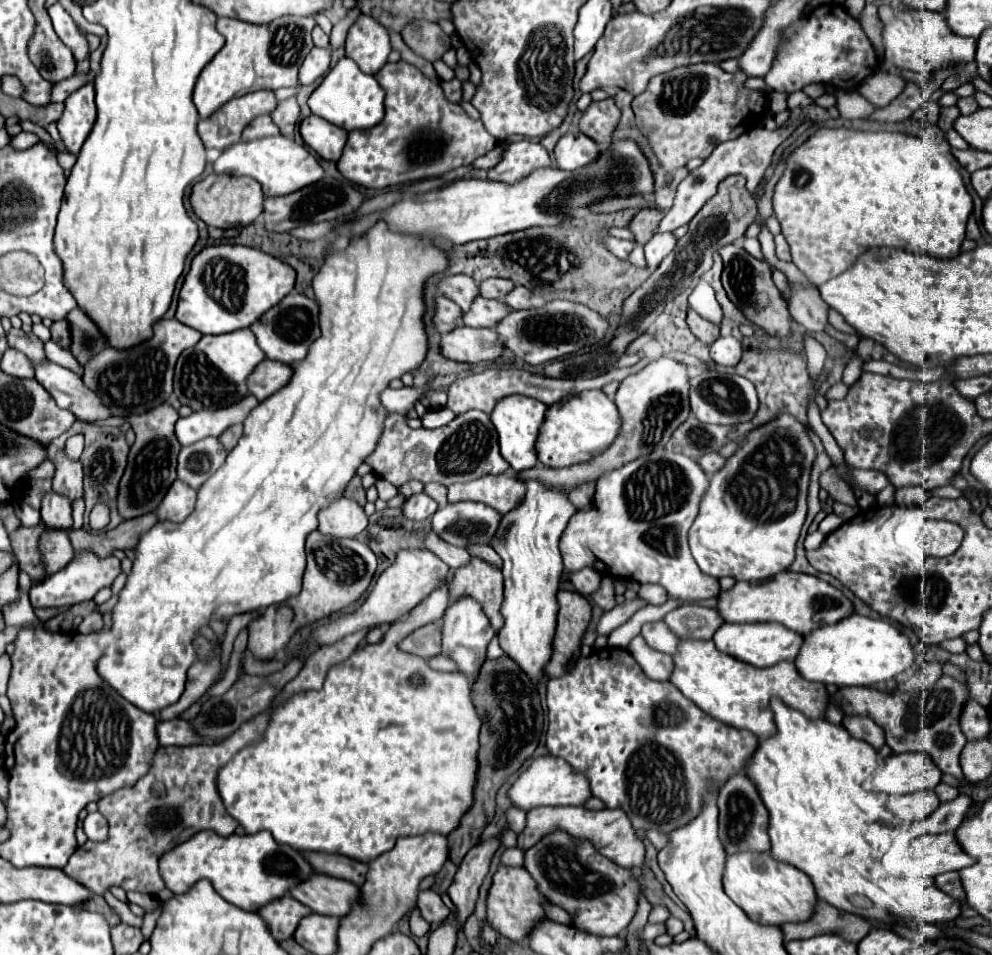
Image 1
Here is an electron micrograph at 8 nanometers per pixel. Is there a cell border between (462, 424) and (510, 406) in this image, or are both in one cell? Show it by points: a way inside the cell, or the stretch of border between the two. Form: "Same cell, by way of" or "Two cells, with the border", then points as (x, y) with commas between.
Two cells, with the border (490, 414), (491, 421), (498, 433), (501, 455), (509, 463), (510, 470)

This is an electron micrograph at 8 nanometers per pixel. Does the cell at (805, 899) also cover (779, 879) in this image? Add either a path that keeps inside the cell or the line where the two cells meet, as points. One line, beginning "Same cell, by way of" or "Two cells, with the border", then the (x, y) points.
Same cell, by way of (777, 881)

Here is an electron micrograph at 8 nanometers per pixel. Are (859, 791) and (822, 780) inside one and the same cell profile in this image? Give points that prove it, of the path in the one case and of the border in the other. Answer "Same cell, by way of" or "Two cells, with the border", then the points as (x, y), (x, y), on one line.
Same cell, by way of (840, 784), (830, 794)

